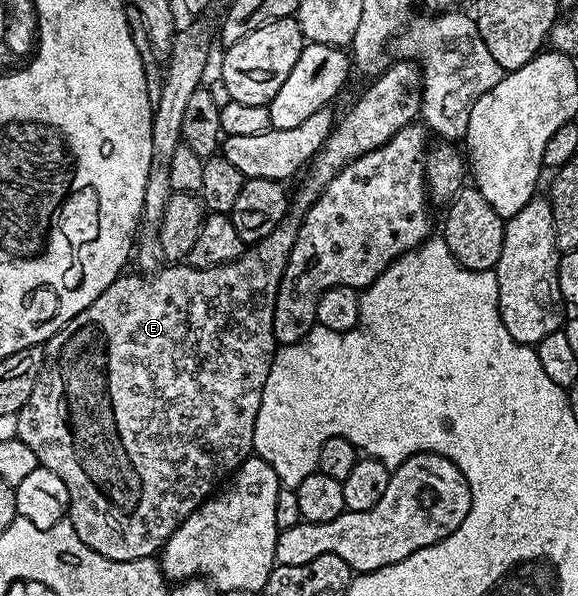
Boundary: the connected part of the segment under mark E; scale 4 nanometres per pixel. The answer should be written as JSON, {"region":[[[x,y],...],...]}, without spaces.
{"region":[[[406,61],[410,63],[394,63],[386,72],[383,73],[379,79],[374,79],[366,87],[366,92],[355,101],[354,105],[347,111],[346,116],[339,118],[335,124],[331,135],[326,139],[325,145],[322,146],[321,151],[314,156],[312,162],[309,164],[308,170],[305,172],[306,180],[302,183],[302,188],[298,191],[298,196],[295,194],[292,199],[292,206],[285,219],[282,220],[281,225],[276,229],[272,229],[272,233],[268,233],[268,237],[264,237],[253,245],[247,246],[243,250],[239,259],[234,259],[231,263],[225,263],[219,267],[191,267],[189,265],[166,265],[153,273],[137,273],[138,275],[129,275],[123,273],[118,276],[116,281],[112,281],[112,285],[108,285],[108,289],[104,289],[104,293],[100,293],[100,297],[96,297],[96,301],[92,301],[92,305],[88,305],[88,309],[84,309],[80,313],[76,313],[76,317],[72,317],[72,321],[68,321],[68,325],[61,327],[46,344],[44,344],[44,358],[42,361],[42,372],[40,377],[36,377],[36,389],[32,389],[32,397],[28,397],[28,401],[18,411],[18,433],[17,438],[24,441],[24,445],[28,445],[28,449],[32,449],[32,453],[36,453],[39,464],[41,466],[52,469],[52,473],[56,473],[56,477],[60,477],[60,481],[64,481],[64,486],[68,489],[68,497],[70,498],[70,510],[68,512],[68,522],[72,525],[74,530],[74,538],[79,539],[83,547],[92,549],[96,553],[100,553],[104,557],[108,557],[112,561],[136,561],[137,559],[149,559],[157,556],[162,550],[162,546],[168,541],[168,537],[172,537],[172,533],[179,527],[183,521],[191,515],[201,503],[206,502],[215,494],[218,482],[229,480],[234,472],[238,470],[238,466],[244,460],[251,458],[254,449],[254,430],[256,429],[256,413],[260,413],[260,401],[264,393],[264,385],[268,381],[268,373],[270,366],[274,363],[274,352],[276,350],[276,340],[274,337],[274,306],[276,305],[276,293],[280,281],[284,277],[284,269],[288,265],[288,257],[292,253],[292,245],[298,236],[298,230],[302,224],[302,216],[314,204],[319,195],[321,195],[324,188],[330,184],[332,177],[336,177],[336,173],[340,173],[340,169],[344,169],[349,165],[353,159],[360,158],[364,153],[375,151],[380,145],[384,145],[392,137],[396,137],[396,133],[400,133],[400,129],[404,129],[408,124],[415,122],[422,113],[422,72],[414,61]]]}

